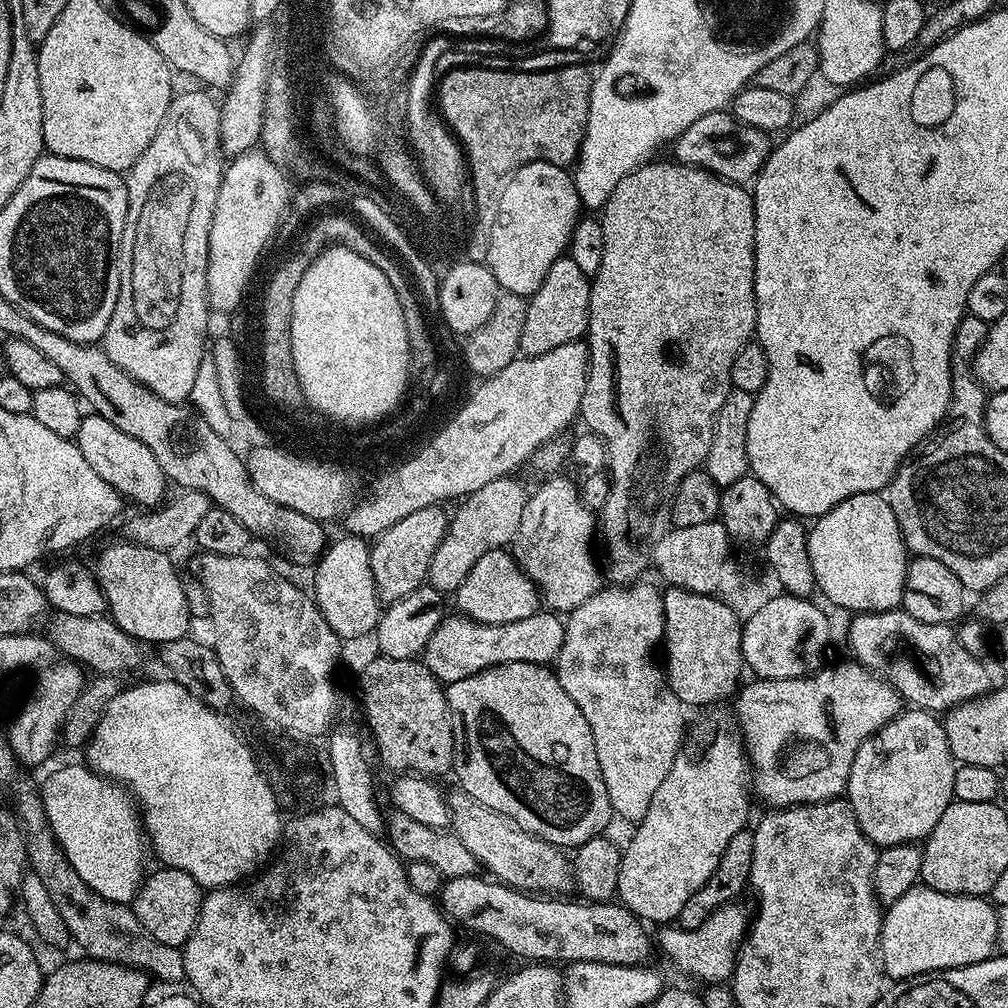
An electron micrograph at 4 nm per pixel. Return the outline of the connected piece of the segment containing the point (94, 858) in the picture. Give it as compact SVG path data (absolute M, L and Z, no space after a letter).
M81 762L58 769L45 784L42 784L42 795L46 818L54 830L60 848L66 854L69 866L102 898L131 905L140 895L141 887L146 880L146 871L144 872L146 828L132 793L123 784L100 775L87 763Z

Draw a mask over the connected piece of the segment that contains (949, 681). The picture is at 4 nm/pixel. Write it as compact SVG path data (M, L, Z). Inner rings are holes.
M903 610L862 612L851 619L848 644L856 655L855 663L888 681L917 709L944 714L957 704L977 700L993 687L994 681L984 669L985 661L962 647L951 624L918 622L918 618Z

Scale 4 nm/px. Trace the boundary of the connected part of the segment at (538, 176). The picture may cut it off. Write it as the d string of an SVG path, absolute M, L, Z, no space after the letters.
M535 160L513 172L502 190L502 198L498 200L486 261L500 289L515 296L532 297L538 286L542 286L552 263L567 253L572 231L581 215L580 195L575 182L572 181L572 172L567 167L545 160Z

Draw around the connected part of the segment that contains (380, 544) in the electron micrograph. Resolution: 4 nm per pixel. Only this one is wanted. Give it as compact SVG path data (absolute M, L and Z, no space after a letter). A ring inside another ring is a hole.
M435 504L426 506L426 510L414 510L414 514L402 518L402 522L394 522L394 526L375 537L370 548L370 570L374 574L376 593L385 605L406 598L406 594L418 590L426 583L434 550L438 550L448 530L450 512L446 509Z

